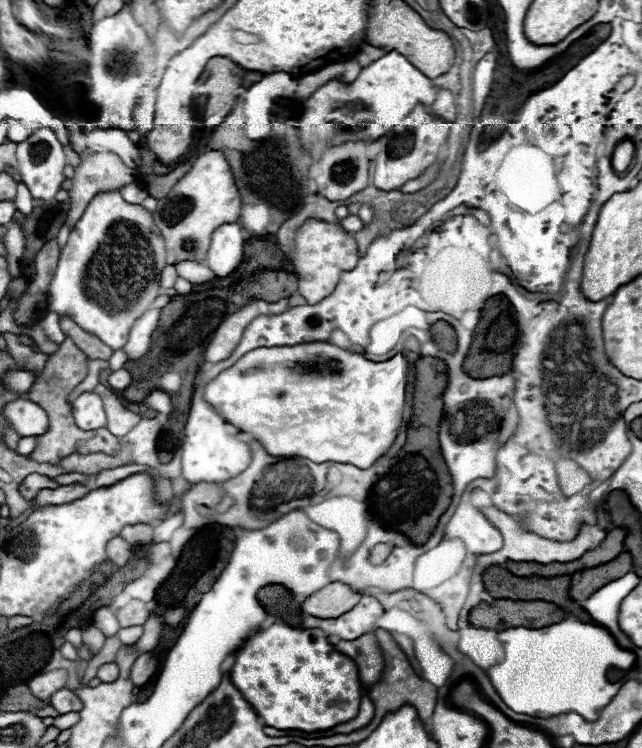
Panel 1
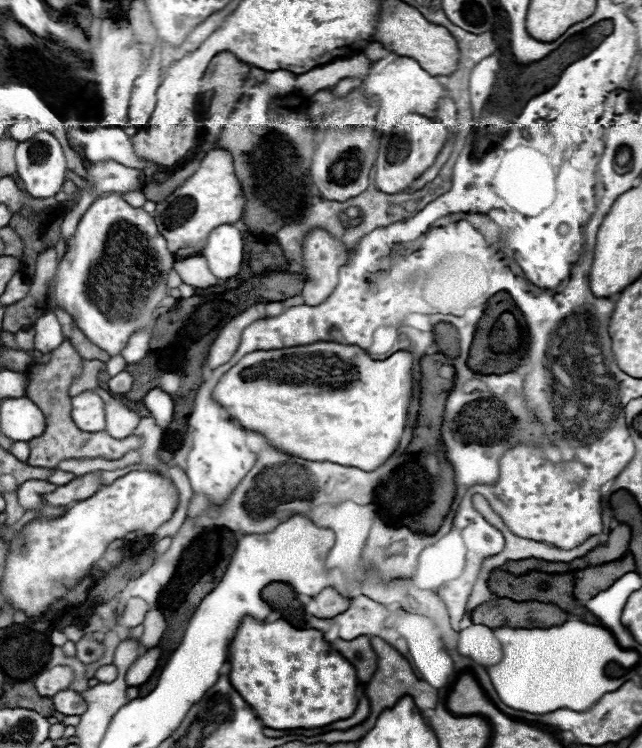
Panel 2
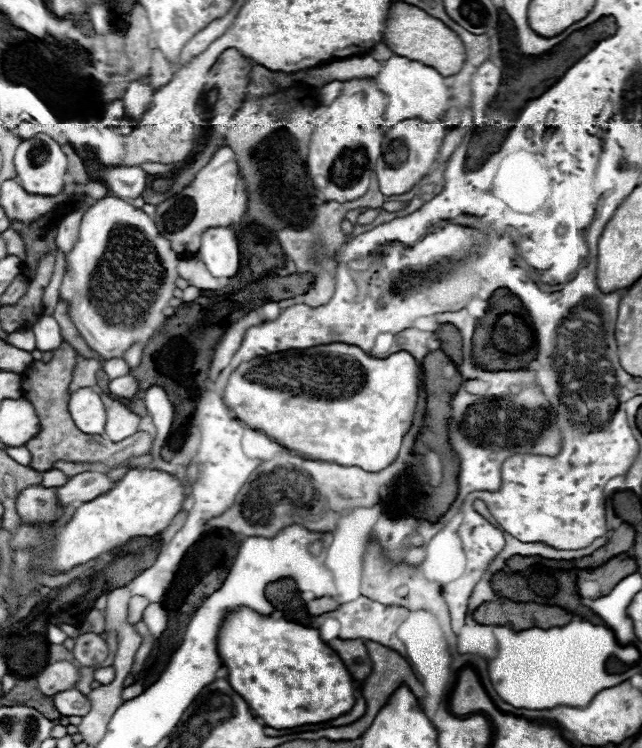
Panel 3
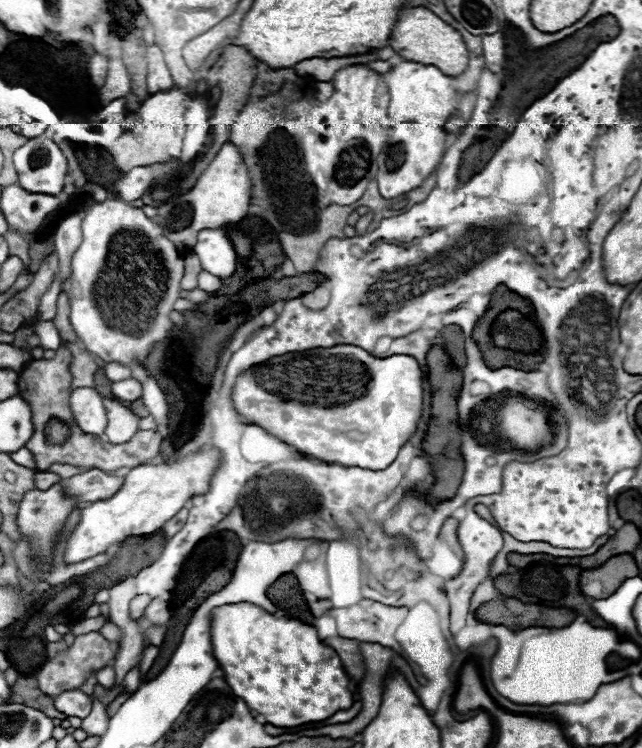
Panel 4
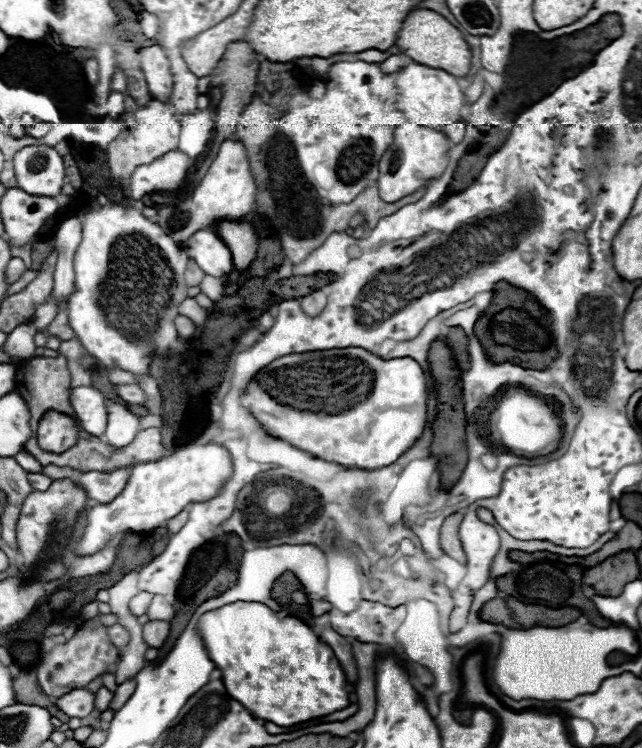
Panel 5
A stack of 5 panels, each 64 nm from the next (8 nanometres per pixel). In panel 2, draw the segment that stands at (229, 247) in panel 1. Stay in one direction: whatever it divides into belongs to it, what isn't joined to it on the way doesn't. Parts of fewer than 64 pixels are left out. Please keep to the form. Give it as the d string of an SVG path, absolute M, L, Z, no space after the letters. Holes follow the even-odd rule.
M222 224L210 232L202 256L206 258L210 272L220 280L226 280L240 272L242 246L242 232L234 224Z

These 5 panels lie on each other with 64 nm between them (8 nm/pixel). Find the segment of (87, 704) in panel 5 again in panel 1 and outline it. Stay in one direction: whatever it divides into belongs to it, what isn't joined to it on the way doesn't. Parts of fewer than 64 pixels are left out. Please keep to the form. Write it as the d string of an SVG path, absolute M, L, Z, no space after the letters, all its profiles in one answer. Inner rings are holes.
M62 688L62 690L58 690L52 698L50 698L50 704L54 706L54 710L58 712L58 714L68 714L68 712L78 712L80 708L82 708L82 702L80 702L80 698L72 692L72 690L68 690L68 688Z

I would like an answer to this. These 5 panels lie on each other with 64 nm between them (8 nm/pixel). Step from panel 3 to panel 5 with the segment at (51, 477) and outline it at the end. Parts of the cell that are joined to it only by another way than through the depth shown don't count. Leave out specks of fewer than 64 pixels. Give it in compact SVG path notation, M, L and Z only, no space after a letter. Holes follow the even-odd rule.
M30 474L28 480L30 480L34 490L46 490L54 482L50 476L44 476L44 474Z

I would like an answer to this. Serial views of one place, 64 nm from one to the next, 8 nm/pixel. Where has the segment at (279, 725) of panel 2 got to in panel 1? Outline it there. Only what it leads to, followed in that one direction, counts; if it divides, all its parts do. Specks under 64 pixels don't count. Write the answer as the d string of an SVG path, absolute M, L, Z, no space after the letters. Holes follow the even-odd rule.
M272 624L264 632L252 632L240 646L230 678L266 726L302 732L328 730L356 718L362 696L354 660L346 660L342 654L330 658L332 652L334 646L318 628L294 630L284 624Z

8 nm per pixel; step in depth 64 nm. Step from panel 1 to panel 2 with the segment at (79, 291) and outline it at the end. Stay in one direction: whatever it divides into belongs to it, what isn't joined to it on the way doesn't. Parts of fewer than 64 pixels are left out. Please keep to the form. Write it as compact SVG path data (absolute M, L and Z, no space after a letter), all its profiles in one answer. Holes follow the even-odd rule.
M120 194L98 196L78 222L74 236L66 244L64 258L58 264L54 278L56 306L66 310L96 346L106 350L110 356L116 356L124 350L132 332L148 324L152 310L160 306L160 300L166 296L166 276L174 262L176 260L172 258L164 236L158 232L154 218L144 208L130 206Z

